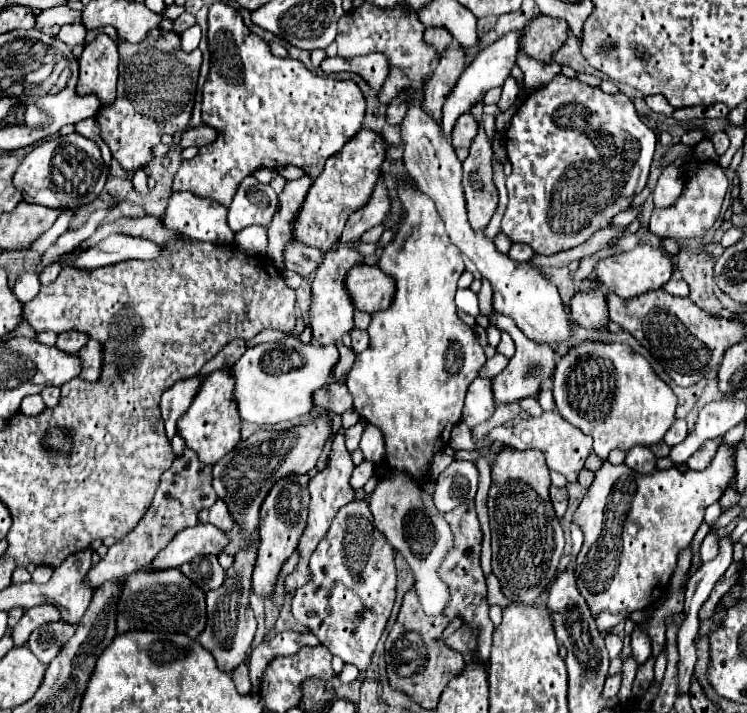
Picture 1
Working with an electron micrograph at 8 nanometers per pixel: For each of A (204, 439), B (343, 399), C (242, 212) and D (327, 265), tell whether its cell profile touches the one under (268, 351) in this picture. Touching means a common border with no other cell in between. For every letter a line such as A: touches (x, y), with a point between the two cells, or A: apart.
A: touches (232, 394)
B: touches (314, 390)
C: apart
D: touches (323, 346)

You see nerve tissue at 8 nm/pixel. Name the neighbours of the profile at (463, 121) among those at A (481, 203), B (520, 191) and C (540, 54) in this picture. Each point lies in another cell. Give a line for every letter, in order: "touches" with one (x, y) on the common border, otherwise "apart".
A: touches (477, 127)
B: apart
C: apart

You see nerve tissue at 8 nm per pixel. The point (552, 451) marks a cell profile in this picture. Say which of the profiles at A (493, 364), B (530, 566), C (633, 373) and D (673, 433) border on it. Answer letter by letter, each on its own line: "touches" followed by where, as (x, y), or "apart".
A: apart
B: touches (531, 449)
C: touches (576, 426)
D: apart

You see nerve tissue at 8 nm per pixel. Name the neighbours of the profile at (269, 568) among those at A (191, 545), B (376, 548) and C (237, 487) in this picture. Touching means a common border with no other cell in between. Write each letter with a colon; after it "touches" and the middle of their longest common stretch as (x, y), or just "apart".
A: apart
B: apart
C: touches (269, 491)

